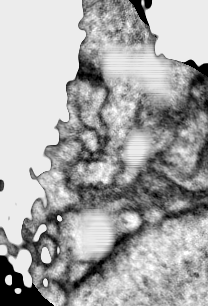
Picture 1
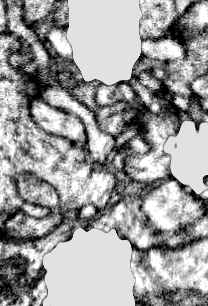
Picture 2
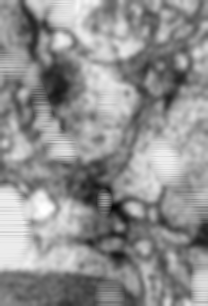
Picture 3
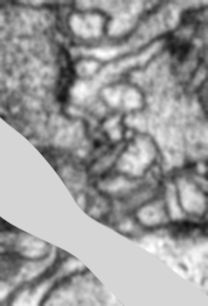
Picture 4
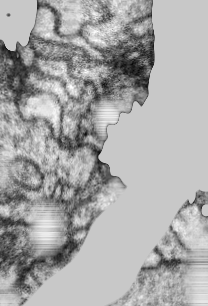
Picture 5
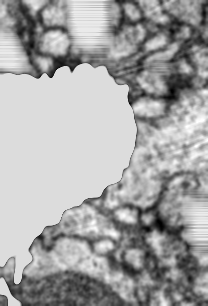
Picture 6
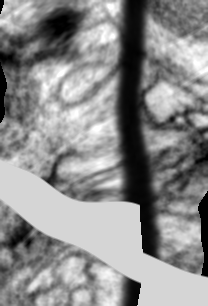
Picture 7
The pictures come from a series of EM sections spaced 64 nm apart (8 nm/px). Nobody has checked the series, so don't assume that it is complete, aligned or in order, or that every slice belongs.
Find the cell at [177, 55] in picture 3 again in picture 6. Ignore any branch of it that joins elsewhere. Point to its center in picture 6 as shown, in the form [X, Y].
[184, 69]

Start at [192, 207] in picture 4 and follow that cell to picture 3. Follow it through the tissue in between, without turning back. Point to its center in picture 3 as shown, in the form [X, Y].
[38, 206]

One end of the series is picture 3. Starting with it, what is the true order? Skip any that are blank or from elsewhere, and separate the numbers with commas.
3, 6, 7, 2, 5, 1, 4

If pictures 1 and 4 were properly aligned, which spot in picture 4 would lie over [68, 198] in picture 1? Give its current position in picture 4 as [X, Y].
[169, 163]

